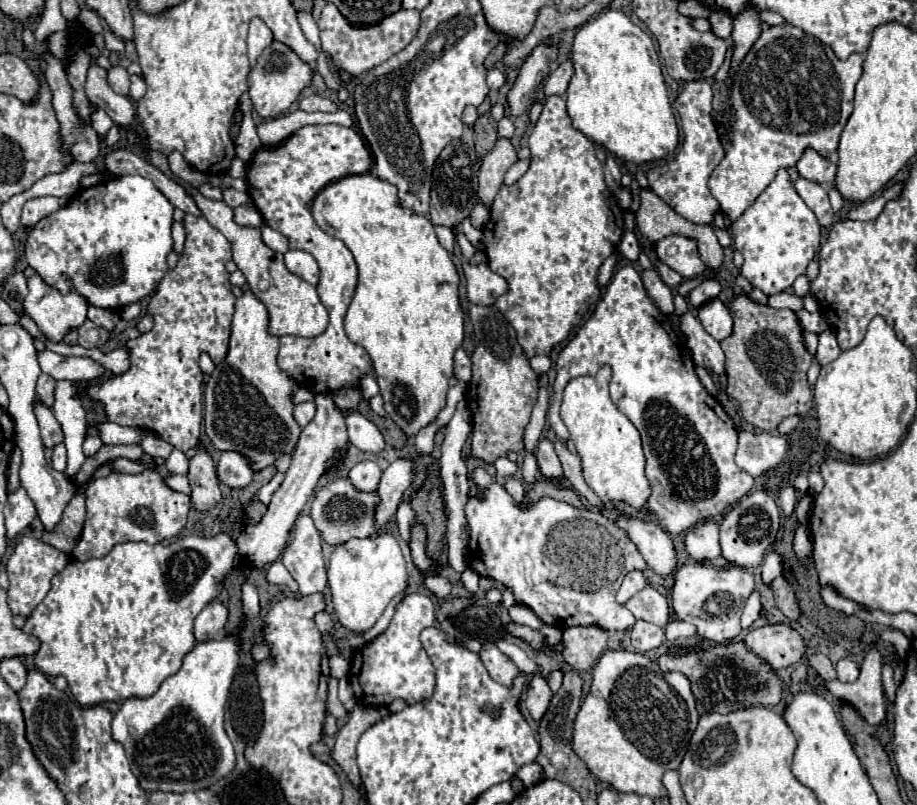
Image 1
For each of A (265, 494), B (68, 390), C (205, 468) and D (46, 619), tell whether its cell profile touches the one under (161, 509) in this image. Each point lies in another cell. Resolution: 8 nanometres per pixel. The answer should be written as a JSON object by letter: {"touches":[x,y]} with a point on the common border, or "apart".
{"A":"apart","B":"apart","C":{"touches":[190,502]},"D":{"touches":[113,546]}}

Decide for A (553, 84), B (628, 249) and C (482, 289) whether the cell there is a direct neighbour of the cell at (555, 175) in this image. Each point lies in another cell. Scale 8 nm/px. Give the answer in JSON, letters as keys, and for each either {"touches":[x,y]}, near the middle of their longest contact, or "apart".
{"A":{"touches":[554,94]},"B":{"touches":[619,242]},"C":{"touches":[499,275]}}

